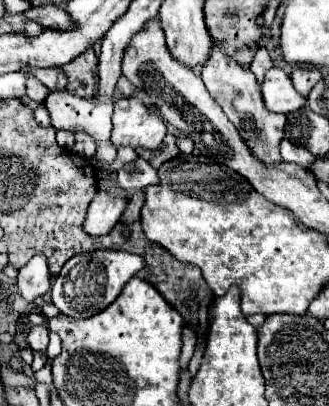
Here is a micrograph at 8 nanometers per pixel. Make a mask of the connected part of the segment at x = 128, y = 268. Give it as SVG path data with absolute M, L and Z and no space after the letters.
M93 250L83 252L65 262L61 272L53 280L51 300L71 318L89 318L101 308L107 308L121 292L121 288L145 266L145 260L137 254L117 250Z

